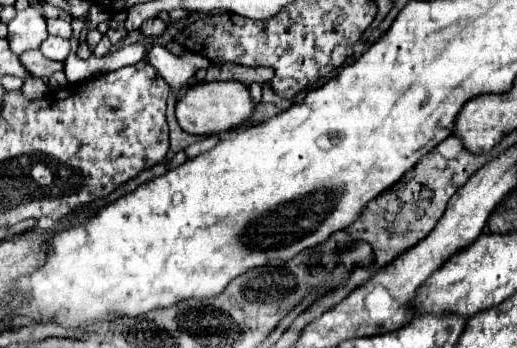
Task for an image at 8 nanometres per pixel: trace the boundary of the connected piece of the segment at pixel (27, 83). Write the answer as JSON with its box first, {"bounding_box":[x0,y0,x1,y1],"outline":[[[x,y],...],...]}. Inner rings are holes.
{"bounding_box":[22,76,48,100],"outline":[[[28,76],[24,80],[24,86],[22,86],[22,94],[28,98],[28,100],[38,100],[38,96],[44,96],[48,92],[48,86],[40,80],[40,78],[32,78]]]}

